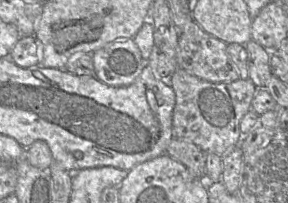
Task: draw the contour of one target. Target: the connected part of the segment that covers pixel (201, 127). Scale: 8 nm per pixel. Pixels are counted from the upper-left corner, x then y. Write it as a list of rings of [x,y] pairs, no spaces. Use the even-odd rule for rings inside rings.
[[[178,67],[170,77],[162,80],[175,93],[172,116],[173,138],[194,143],[205,153],[223,157],[232,148],[239,146],[243,138],[240,122],[251,109],[257,87],[250,79],[238,79],[229,83],[212,83],[189,74]]]

